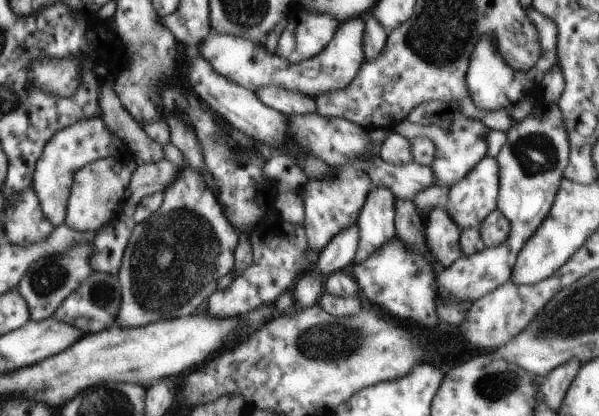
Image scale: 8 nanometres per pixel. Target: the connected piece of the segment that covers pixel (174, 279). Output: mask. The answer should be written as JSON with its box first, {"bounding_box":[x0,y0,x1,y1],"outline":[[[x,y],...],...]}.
{"bounding_box":[118,118,239,327],"outline":[[[183,118],[168,119],[171,142],[180,148],[186,156],[188,168],[179,167],[180,178],[173,181],[163,194],[163,203],[152,216],[133,228],[130,240],[118,271],[121,288],[121,305],[118,322],[122,326],[143,327],[150,323],[178,317],[187,317],[197,312],[198,306],[217,290],[218,281],[230,273],[234,266],[234,250],[239,243],[239,232],[230,228],[230,222],[224,218],[222,207],[218,204],[212,190],[204,184],[200,176],[200,168],[204,166],[204,156],[200,152],[200,142],[192,132],[190,124]]]}

